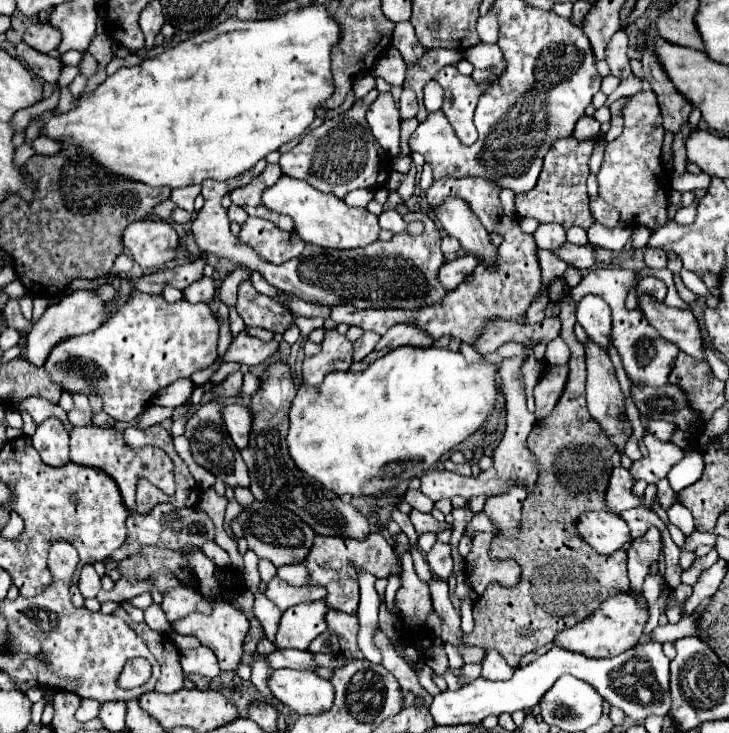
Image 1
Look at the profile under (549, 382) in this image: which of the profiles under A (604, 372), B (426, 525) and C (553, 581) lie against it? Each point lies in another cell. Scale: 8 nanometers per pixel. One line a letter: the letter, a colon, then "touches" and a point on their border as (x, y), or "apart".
A: apart
B: apart
C: touches (559, 396)

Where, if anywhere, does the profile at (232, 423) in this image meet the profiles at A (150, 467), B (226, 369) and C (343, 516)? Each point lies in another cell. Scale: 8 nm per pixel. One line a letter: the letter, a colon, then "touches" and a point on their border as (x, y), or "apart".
A: apart
B: apart
C: touches (251, 428)

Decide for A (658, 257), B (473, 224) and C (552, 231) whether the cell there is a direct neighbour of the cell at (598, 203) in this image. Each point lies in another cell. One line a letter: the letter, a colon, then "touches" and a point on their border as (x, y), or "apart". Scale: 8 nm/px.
A: apart
B: apart
C: apart

